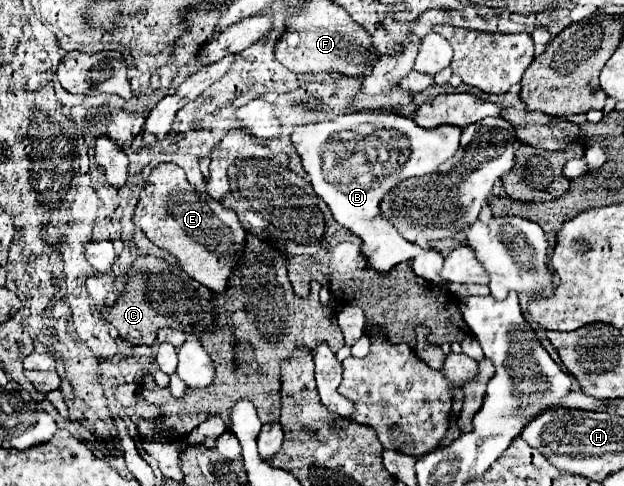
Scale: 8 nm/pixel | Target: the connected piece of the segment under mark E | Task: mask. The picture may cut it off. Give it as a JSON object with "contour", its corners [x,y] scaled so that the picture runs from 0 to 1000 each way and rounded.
{"contour":[[[256,337],[244,350],[231,391],[221,403],[212,453],[240,498],[282,527],[285,543],[301,568],[308,568],[340,601],[362,597],[372,547],[391,519],[394,477],[381,457],[375,432],[359,428],[330,395],[304,387],[288,342]]]}

